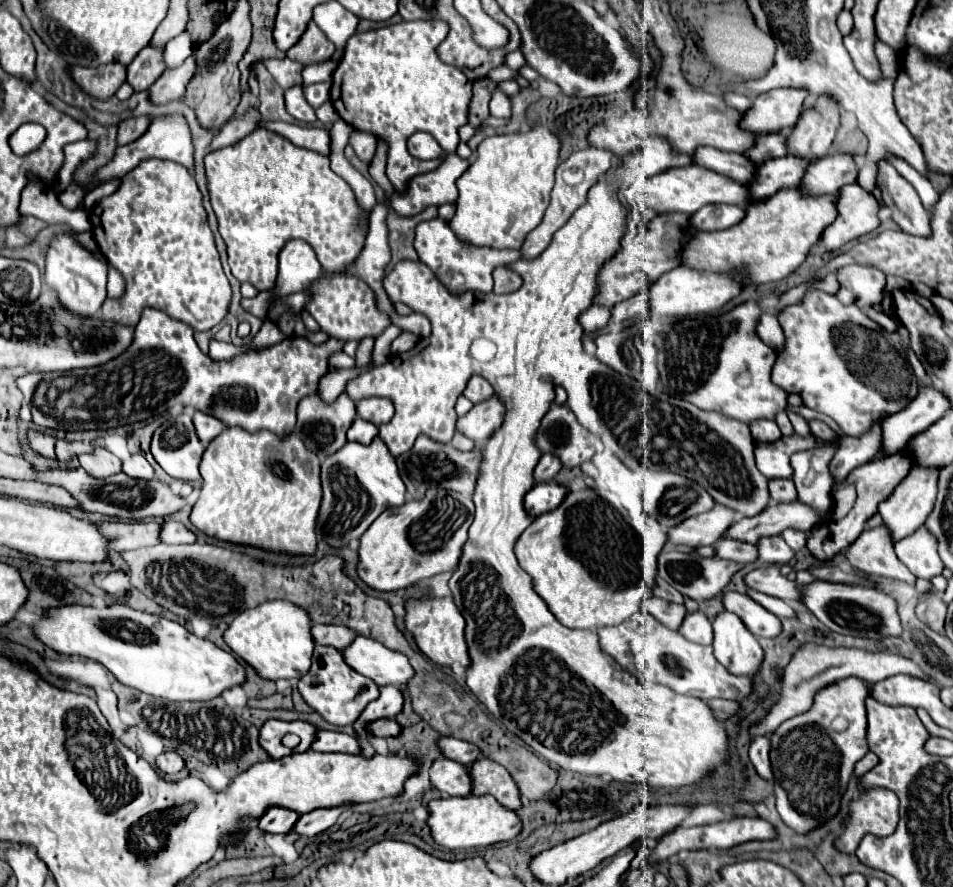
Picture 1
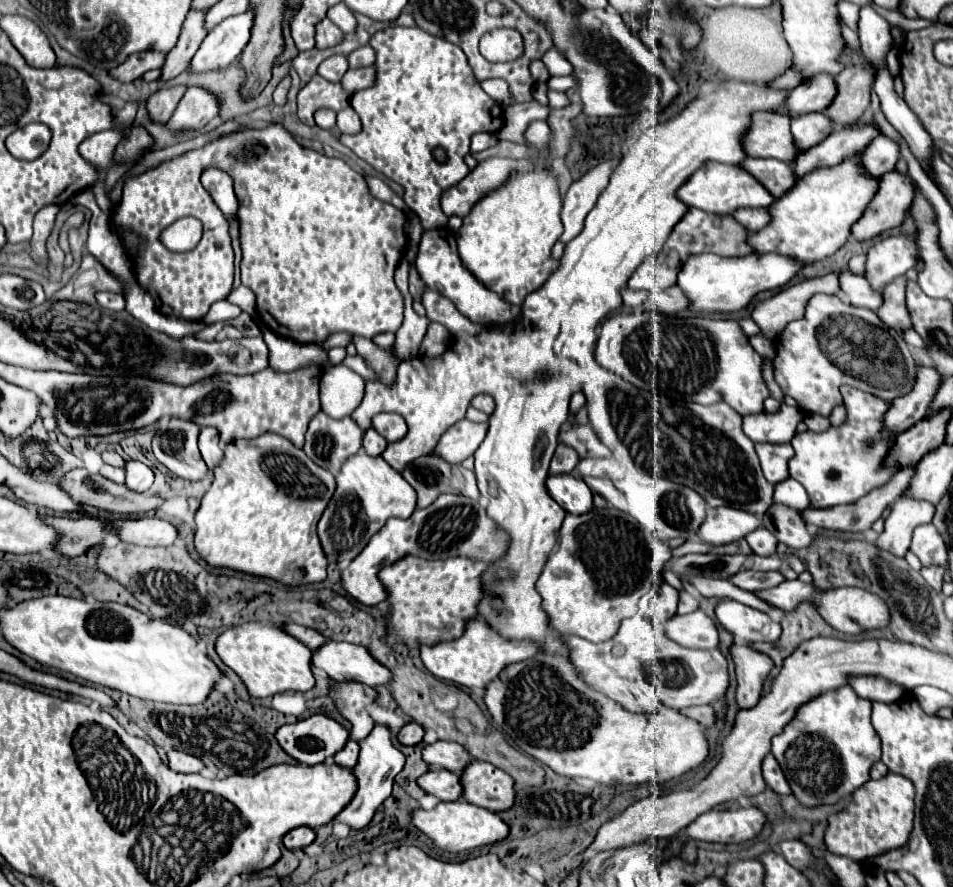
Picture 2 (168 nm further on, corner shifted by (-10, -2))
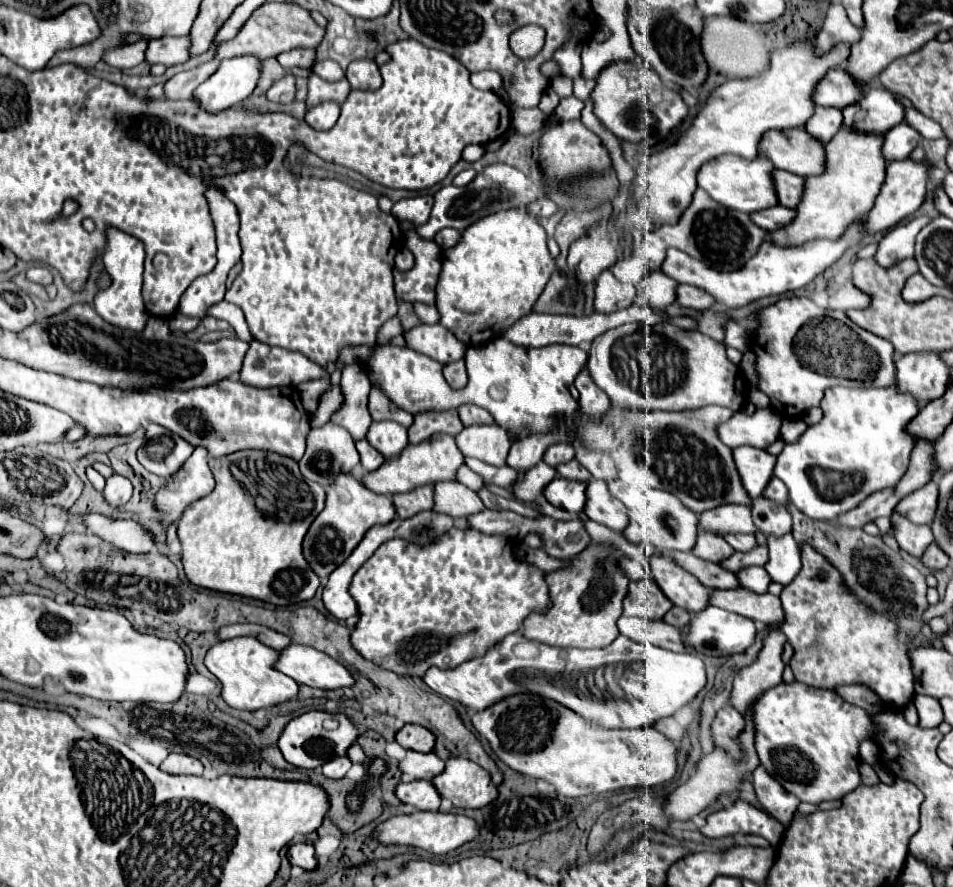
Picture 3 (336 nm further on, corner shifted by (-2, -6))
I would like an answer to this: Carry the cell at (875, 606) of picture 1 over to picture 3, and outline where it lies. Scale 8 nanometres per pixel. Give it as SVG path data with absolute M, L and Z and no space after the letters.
M743 588L731 590L713 590L709 604L723 608L727 612L735 612L739 616L759 620L763 624L781 624L783 622L783 608L781 600L773 594L753 594Z

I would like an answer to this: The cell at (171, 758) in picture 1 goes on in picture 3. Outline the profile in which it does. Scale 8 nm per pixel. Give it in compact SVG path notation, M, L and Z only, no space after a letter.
M169 754L167 760L161 764L161 770L167 774L193 774L201 776L203 774L203 764L201 760L187 756L187 754Z

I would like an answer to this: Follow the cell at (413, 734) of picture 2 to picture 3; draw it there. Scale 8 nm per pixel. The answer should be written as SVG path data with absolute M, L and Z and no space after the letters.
M405 724L395 740L407 748L407 750L417 750L417 752L433 752L435 748L435 736L433 732L429 732L427 728L419 726L419 724Z

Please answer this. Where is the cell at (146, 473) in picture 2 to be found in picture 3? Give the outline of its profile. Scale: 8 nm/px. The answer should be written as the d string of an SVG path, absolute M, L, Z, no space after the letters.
M113 474L107 478L107 486L103 490L103 498L109 506L117 508L117 506L123 506L129 498L131 498L131 492L133 492L133 486L127 478L119 476L119 474Z

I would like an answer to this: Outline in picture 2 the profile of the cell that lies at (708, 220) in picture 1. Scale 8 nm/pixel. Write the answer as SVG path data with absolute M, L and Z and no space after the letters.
M741 208L741 210L733 212L733 218L737 222L741 222L747 228L747 232L757 232L769 224L771 216L769 216L767 208Z

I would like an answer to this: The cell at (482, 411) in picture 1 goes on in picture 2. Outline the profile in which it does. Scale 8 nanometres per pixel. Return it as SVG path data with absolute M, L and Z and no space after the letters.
M463 418L441 436L435 454L451 464L459 464L479 448L479 444L485 440L487 430L487 424L473 424L471 420Z

